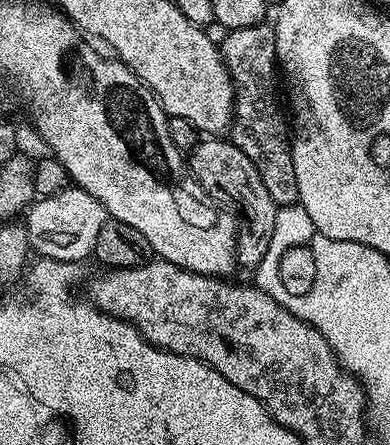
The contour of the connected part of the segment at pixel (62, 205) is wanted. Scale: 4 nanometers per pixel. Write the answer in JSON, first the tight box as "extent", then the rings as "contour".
{"extent":[24,185,106,264],"contour":[[[70,185],[54,194],[38,197],[29,207],[24,224],[29,232],[29,245],[40,257],[81,264],[85,257],[92,255],[99,228],[103,228],[106,217],[103,204],[99,204],[95,196]]]}

